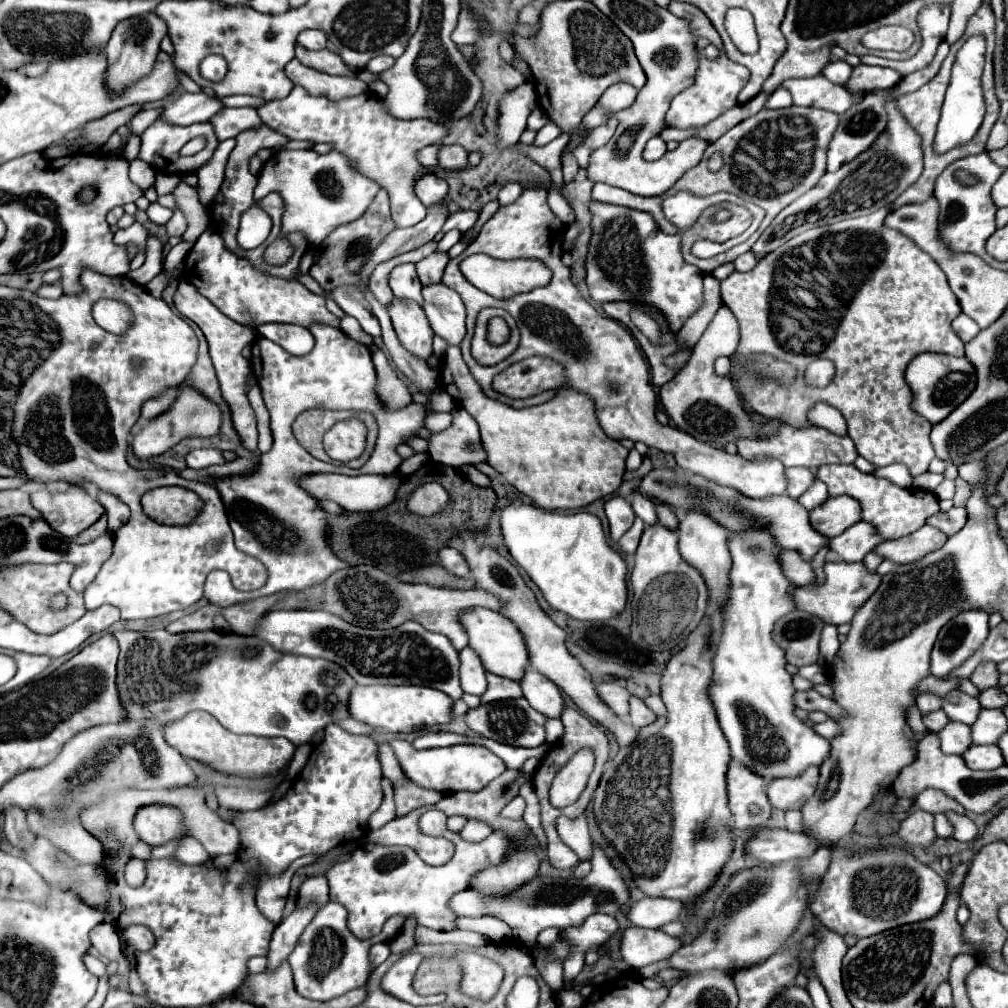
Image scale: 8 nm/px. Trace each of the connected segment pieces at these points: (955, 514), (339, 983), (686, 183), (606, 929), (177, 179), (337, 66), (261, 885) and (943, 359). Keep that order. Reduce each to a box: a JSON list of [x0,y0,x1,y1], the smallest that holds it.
[[927,508,967,536],[289,900,403,1002],[669,106,839,270],[559,914,617,980],[155,172,181,196],[295,48,357,78],[255,856,319,924],[905,354,977,424]]

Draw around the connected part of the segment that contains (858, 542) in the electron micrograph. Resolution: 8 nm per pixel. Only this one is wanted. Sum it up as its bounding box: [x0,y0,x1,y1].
[829,522,883,562]

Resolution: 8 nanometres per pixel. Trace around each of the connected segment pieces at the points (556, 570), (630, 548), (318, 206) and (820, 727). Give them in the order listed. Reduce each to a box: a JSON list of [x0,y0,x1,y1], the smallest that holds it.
[[499,500,627,620],[617,518,645,554],[255,150,379,266],[813,718,839,738]]

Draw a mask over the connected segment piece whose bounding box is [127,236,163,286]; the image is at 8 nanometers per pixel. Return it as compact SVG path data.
M149 236L149 240L147 240L147 260L145 260L145 264L143 264L139 270L129 272L127 276L129 276L133 282L145 286L145 284L147 284L151 278L155 278L161 270L163 270L161 242L159 242L157 238L153 238L153 236Z

